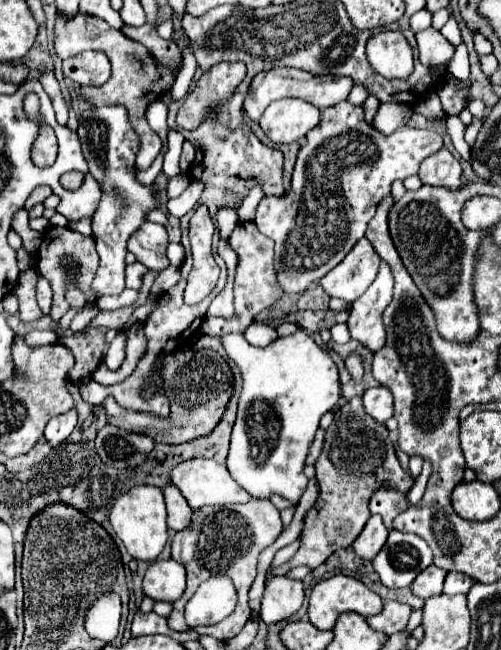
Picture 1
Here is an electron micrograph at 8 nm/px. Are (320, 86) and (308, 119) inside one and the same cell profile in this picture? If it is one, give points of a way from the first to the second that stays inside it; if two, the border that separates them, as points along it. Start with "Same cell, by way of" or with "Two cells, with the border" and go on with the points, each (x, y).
Two cells, with the border (259, 122), (264, 111), (274, 101), (285, 98), (300, 98), (321, 110)

